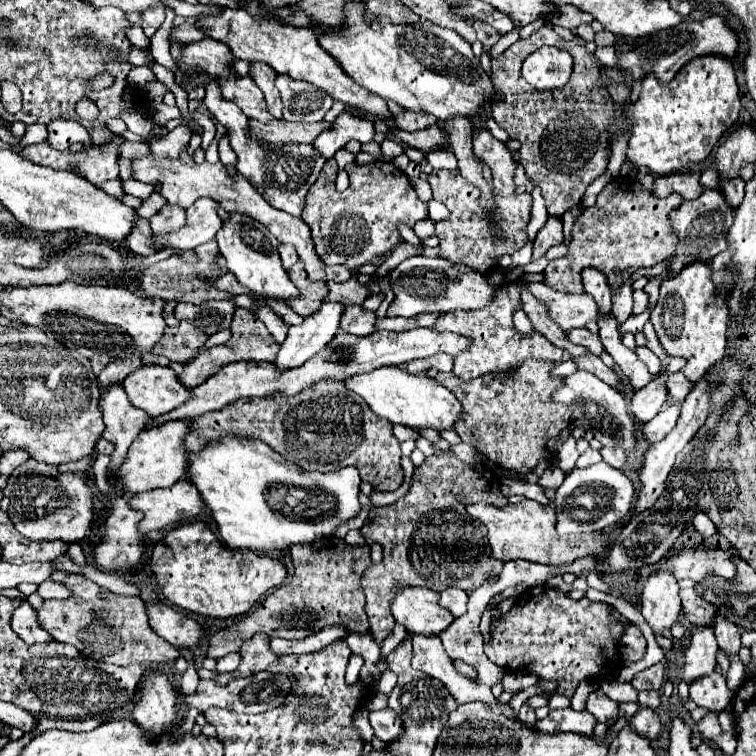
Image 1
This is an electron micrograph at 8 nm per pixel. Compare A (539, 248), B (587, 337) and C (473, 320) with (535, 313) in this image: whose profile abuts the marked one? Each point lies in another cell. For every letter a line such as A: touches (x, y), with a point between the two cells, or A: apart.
A: apart
B: touches (576, 344)
C: touches (549, 341)

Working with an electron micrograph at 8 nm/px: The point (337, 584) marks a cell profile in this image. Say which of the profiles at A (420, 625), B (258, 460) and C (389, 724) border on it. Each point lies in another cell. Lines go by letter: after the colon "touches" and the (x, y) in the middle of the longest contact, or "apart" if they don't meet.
A: apart
B: touches (310, 542)
C: apart

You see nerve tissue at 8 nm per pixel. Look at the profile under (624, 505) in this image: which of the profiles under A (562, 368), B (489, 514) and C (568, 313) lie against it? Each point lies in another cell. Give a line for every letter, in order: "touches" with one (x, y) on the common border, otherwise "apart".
A: apart
B: touches (569, 533)
C: apart

